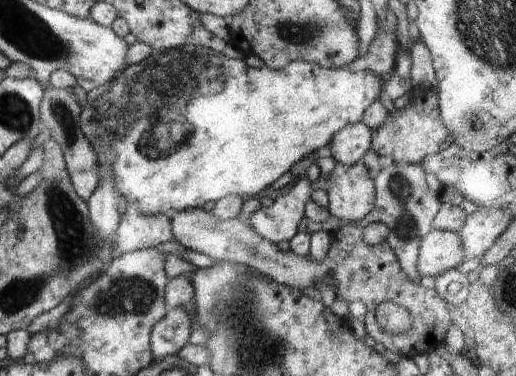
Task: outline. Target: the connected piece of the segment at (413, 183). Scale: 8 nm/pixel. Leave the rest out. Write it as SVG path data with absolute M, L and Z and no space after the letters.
M384 163L384 167L374 179L374 207L367 213L367 223L385 223L387 227L386 243L395 253L397 261L407 275L407 279L419 283L421 275L418 272L418 257L423 237L433 228L433 217L441 207L438 194L429 190L426 183L426 171L419 164Z

